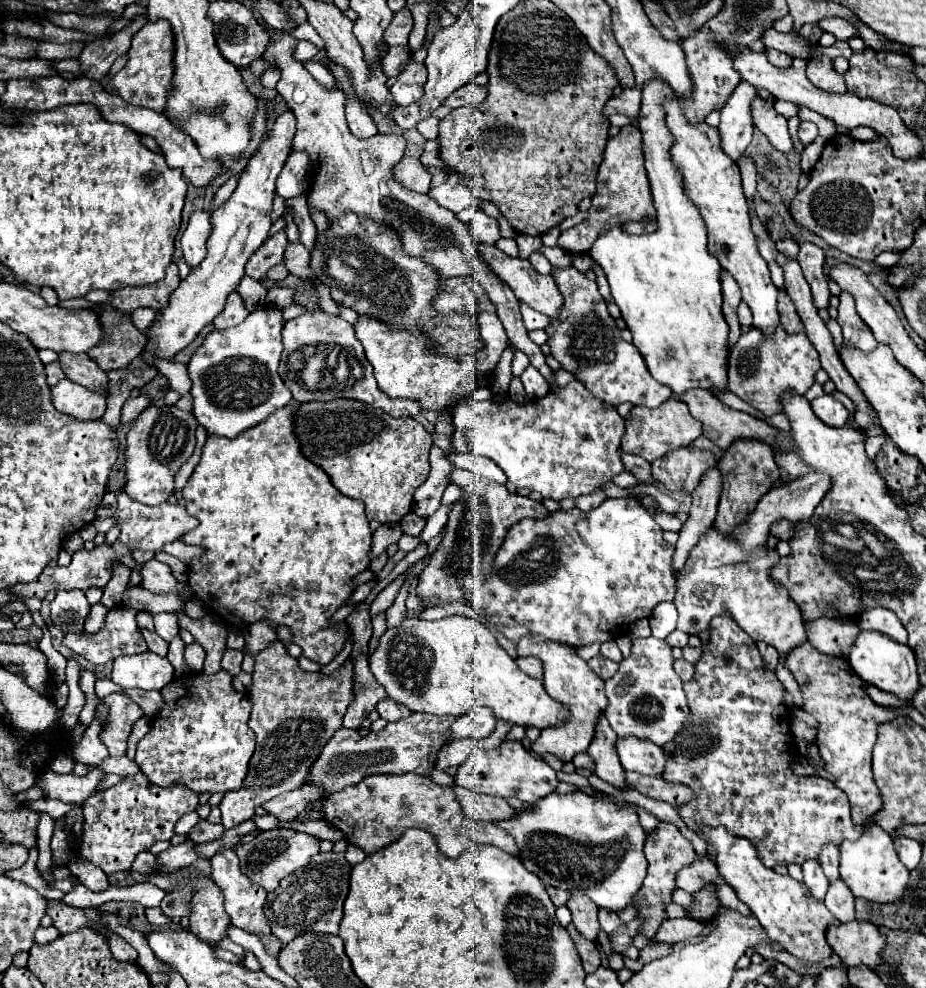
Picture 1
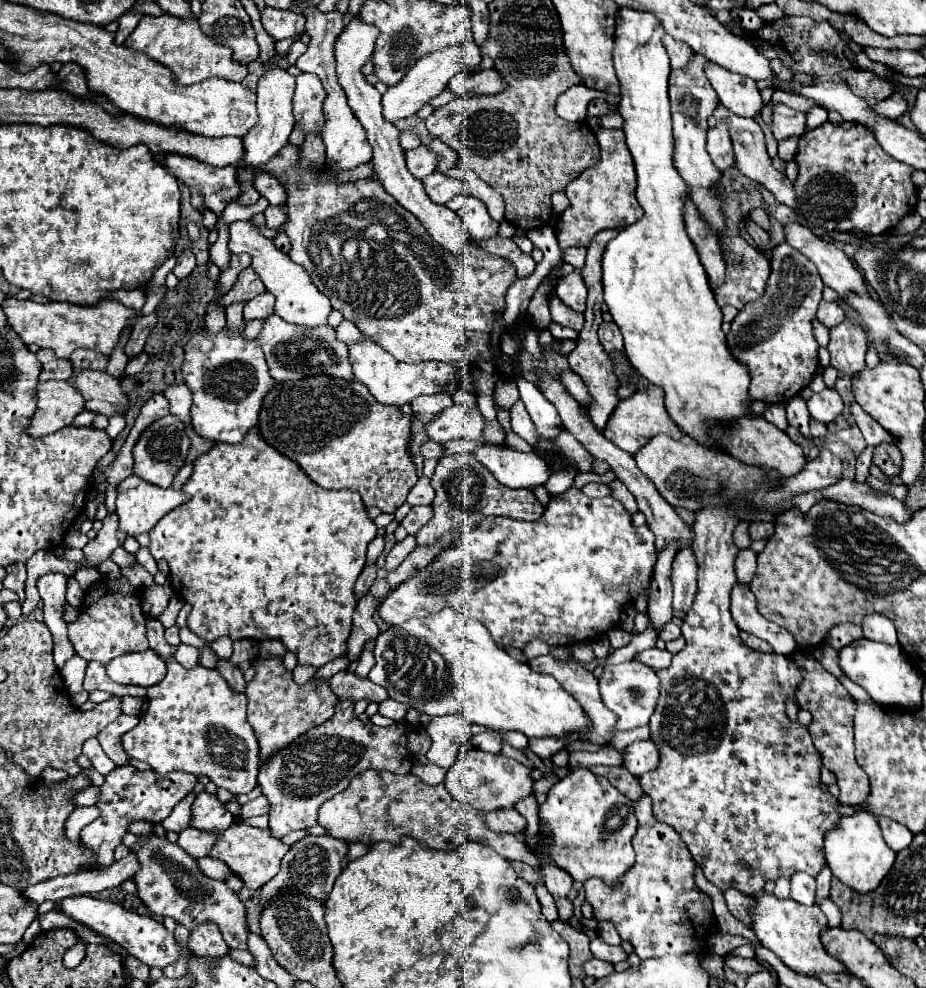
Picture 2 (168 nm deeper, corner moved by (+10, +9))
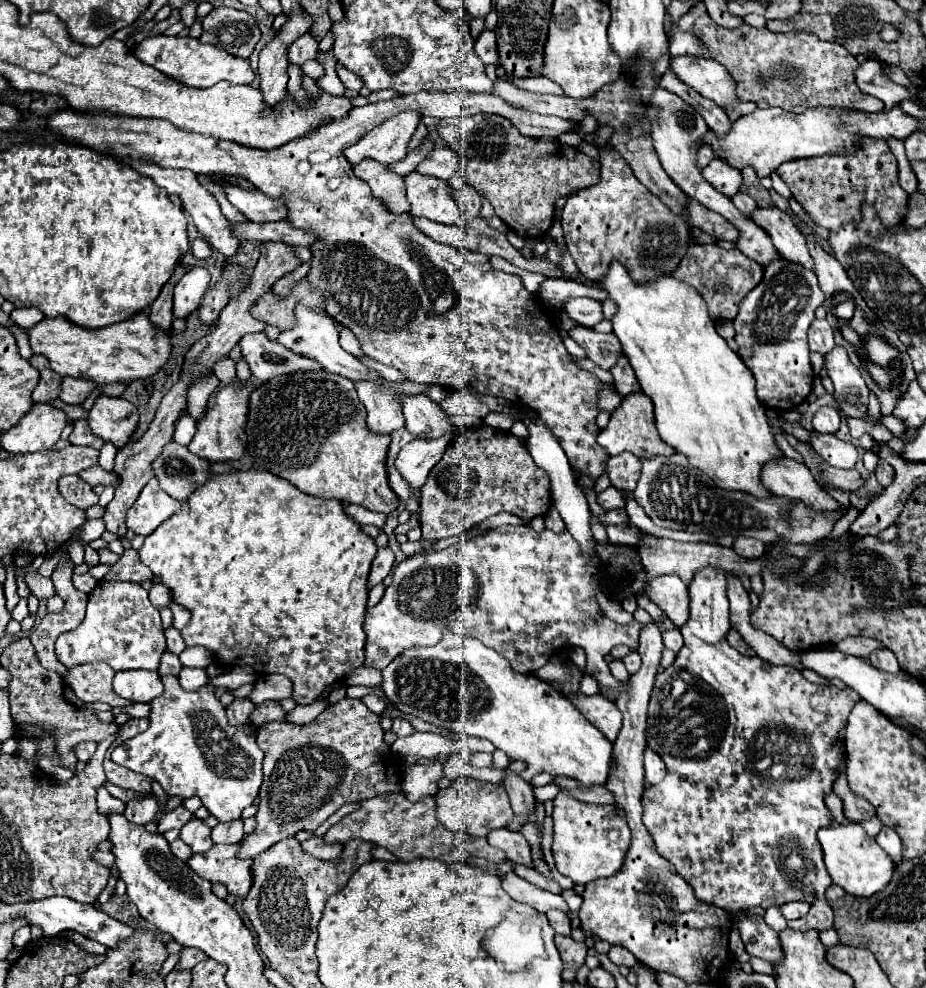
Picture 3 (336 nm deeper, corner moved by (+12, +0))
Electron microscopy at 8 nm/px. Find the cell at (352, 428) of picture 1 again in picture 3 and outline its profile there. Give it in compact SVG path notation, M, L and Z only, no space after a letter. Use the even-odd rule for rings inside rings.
M326 370L276 376L276 380L260 382L248 398L246 450L254 458L254 464L260 470L268 470L288 480L310 496L336 498L340 502L364 506L372 512L390 514L398 506L398 496L390 490L386 476L388 444L390 436L380 436L366 430L366 412L364 404L358 400L354 382Z

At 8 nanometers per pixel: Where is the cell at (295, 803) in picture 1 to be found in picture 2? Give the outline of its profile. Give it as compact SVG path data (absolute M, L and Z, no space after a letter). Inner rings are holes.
M260 795L258 799L242 805L242 815L240 815L240 819L244 819L244 817L254 817L254 815L268 815L268 809L270 809L270 803L266 803L266 797Z

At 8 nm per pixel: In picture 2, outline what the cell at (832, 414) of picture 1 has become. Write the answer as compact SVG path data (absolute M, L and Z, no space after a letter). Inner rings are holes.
M824 389L820 393L814 393L806 401L806 405L808 405L808 411L810 411L812 419L816 419L820 423L834 421L844 409L844 403L842 403L840 395L834 389Z

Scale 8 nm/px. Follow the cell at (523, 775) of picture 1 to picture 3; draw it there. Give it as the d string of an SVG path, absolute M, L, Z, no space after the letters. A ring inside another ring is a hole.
M456 780L446 790L438 790L436 796L436 818L444 828L452 832L462 832L466 836L486 838L488 832L504 828L512 818L512 808L508 794L502 784L482 782L482 780Z

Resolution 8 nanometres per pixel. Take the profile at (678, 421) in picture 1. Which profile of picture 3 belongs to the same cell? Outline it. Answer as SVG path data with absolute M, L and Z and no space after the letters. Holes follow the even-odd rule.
M642 392L624 396L624 404L620 404L616 412L612 412L608 426L598 434L598 444L606 448L610 456L616 456L620 452L632 452L640 460L642 458L650 460L652 456L672 456L674 454L674 448L664 444L664 440L658 436L656 424L654 424L654 404Z

